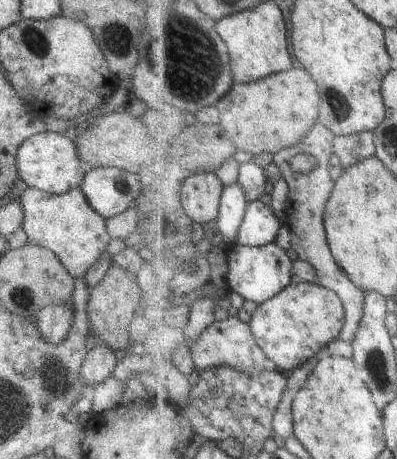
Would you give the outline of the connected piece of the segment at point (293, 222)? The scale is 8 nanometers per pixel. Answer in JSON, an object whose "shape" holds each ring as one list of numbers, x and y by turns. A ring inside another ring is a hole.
{"shape":[[319,122,317,128,314,128,313,132,310,132,303,142,286,148,276,155,269,153,254,155,252,161,263,169,266,169,273,162,276,162,282,168,285,178,291,187,290,208,285,215,287,224,293,233,293,249,299,254,301,259,311,262,319,270,321,284,325,284,327,288,333,288,345,302,348,315,346,316,341,338,347,340,347,342,353,342,364,322,366,313,365,292,357,284,353,284,347,274,343,274,341,266,337,264,337,260,335,260,335,256,333,256,333,252,329,248,327,230,325,230,325,210,327,210,327,204,329,204,329,200,333,196,333,188,335,188,335,182,333,182,332,177,332,156,334,155,335,141,336,134,330,128,327,128,325,124],[301,153,311,154,317,160,316,167,307,174,296,173,289,163,293,156]]}

